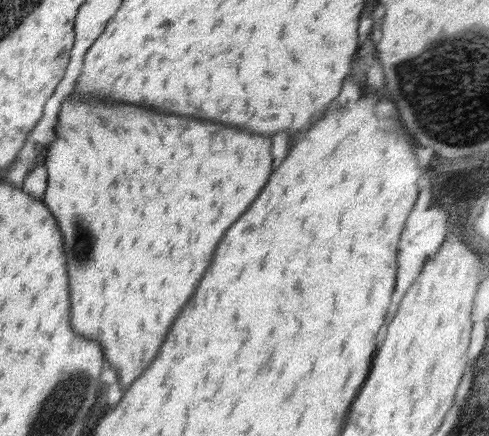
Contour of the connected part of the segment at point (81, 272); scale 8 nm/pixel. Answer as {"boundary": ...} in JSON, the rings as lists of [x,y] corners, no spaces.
{"boundary":[[[69,94],[61,103],[61,110],[57,112],[57,125],[55,125],[55,139],[47,148],[45,166],[48,170],[48,181],[43,202],[59,224],[59,229],[65,238],[65,254],[67,254],[67,268],[71,280],[71,322],[77,334],[85,334],[87,338],[97,338],[105,350],[105,360],[111,362],[121,376],[125,390],[131,386],[135,379],[149,367],[149,362],[159,353],[159,346],[169,332],[169,326],[175,321],[179,310],[189,302],[193,296],[195,286],[199,284],[207,264],[211,262],[213,250],[217,242],[223,238],[227,228],[249,208],[255,201],[261,188],[269,180],[273,171],[271,138],[261,134],[251,134],[233,126],[205,122],[195,118],[185,118],[177,114],[161,114],[151,110],[149,106],[135,106],[135,104],[111,104],[111,102],[83,101],[73,99]]]}

